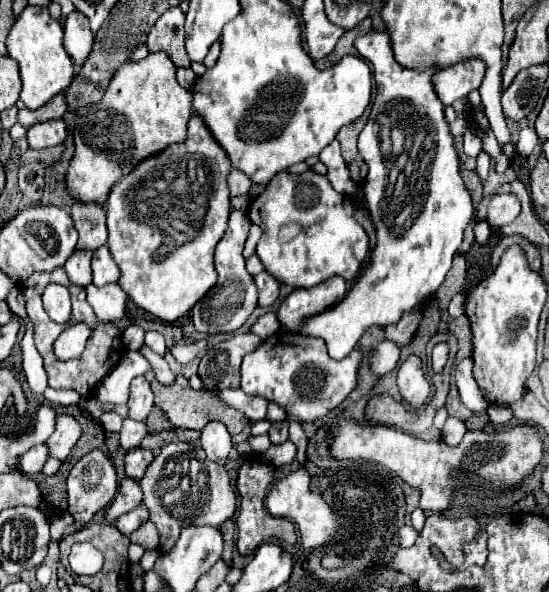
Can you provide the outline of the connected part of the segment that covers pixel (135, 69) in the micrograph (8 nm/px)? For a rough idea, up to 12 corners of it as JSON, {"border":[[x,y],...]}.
{"border":[[165,52],[125,62],[75,112],[69,194],[105,206],[187,140],[193,92]]}

